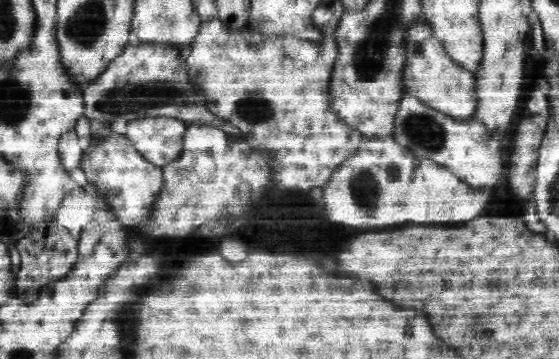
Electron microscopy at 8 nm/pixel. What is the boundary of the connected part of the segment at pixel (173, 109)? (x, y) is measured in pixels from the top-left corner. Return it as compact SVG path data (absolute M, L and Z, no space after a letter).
M133 40L123 46L119 54L103 67L103 71L89 81L83 96L87 107L85 116L99 120L110 129L126 133L126 125L145 117L179 117L186 123L207 121L213 125L213 116L203 109L203 99L189 89L184 71L183 54L168 45Z

